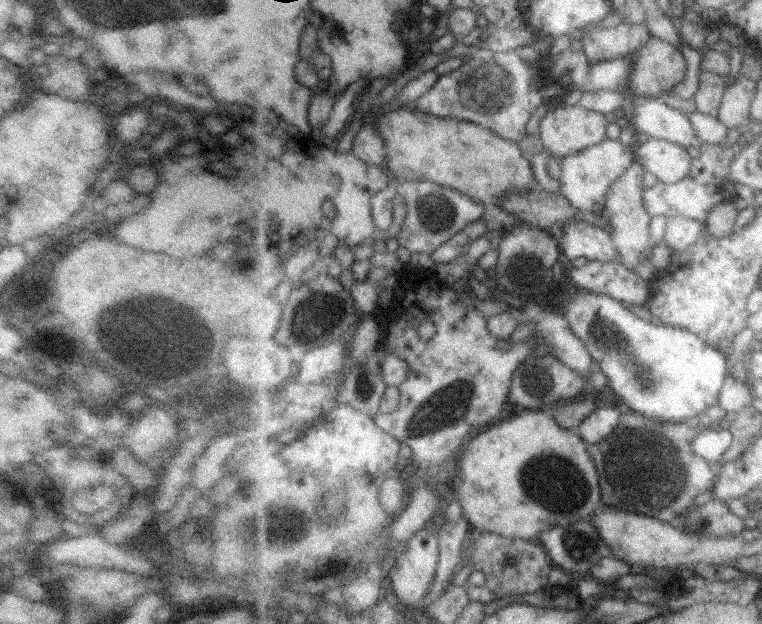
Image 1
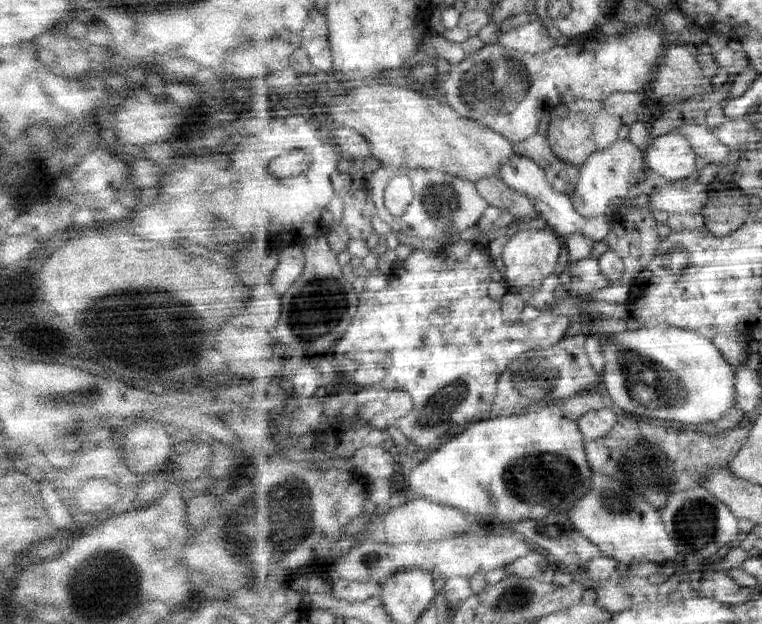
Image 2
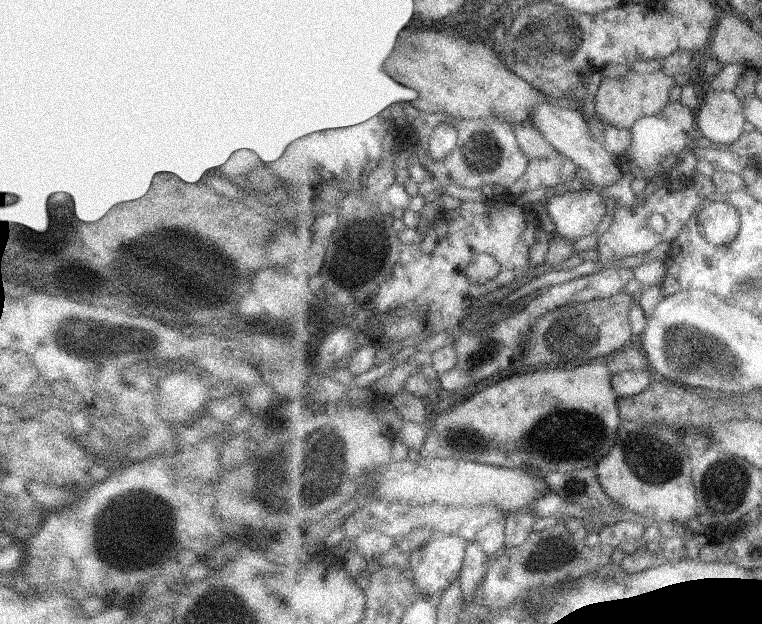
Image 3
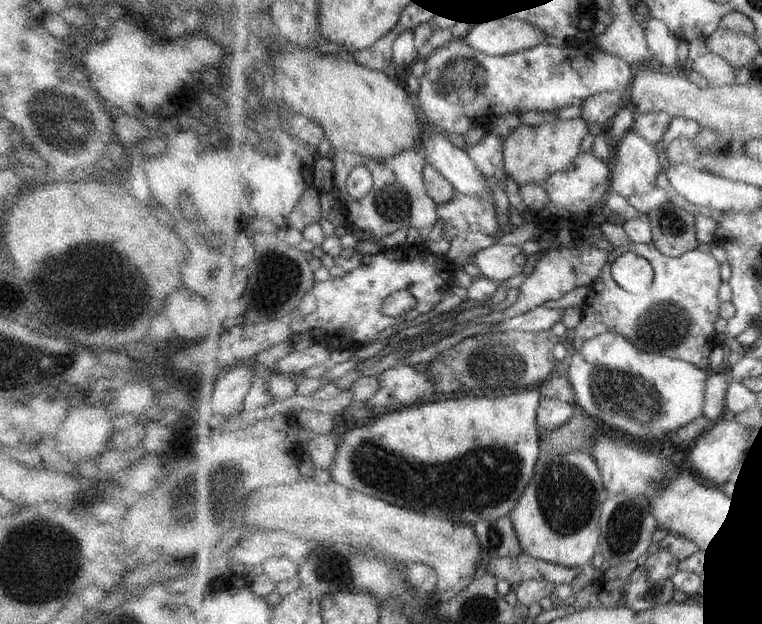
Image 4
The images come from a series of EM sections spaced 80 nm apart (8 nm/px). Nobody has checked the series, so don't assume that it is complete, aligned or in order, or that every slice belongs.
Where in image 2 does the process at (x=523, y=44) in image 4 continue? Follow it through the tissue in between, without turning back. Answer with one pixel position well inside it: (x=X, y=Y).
(x=531, y=38)

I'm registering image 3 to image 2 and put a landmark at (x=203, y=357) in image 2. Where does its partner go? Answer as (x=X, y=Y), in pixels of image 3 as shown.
(x=243, y=305)

